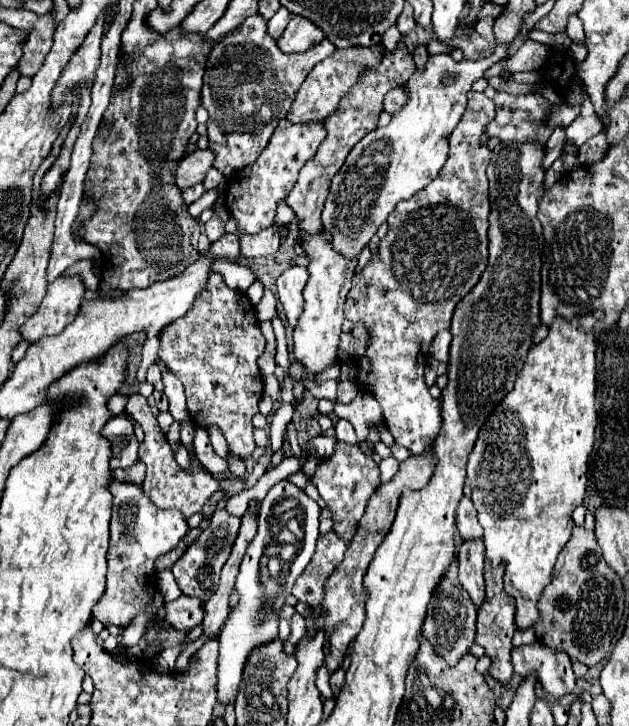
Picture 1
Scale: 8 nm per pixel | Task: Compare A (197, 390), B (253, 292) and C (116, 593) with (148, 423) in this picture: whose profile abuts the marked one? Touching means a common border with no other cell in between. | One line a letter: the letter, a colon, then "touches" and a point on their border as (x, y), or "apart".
A: apart
B: apart
C: touches (161, 508)

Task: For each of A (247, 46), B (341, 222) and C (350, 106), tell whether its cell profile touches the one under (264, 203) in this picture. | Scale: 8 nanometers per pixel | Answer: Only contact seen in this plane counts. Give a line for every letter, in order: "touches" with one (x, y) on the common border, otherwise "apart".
A: touches (260, 153)
B: apart
C: touches (308, 161)

